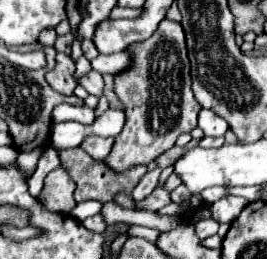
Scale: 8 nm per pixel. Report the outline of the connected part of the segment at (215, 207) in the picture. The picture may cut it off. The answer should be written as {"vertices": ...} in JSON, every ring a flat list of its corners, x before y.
{"vertices":[[226,196,218,202,212,204,210,212,212,218,220,224,230,224,234,218,238,218,238,212,242,212,242,208,248,204,246,198,238,198,238,196]]}

